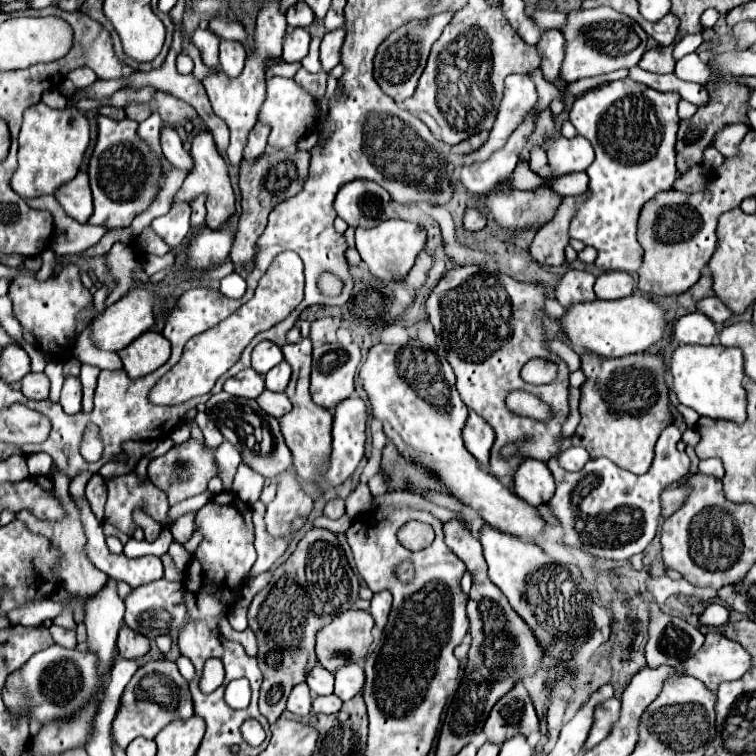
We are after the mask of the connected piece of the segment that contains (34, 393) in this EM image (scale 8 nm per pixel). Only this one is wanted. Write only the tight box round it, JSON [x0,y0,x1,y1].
[20,373,50,399]

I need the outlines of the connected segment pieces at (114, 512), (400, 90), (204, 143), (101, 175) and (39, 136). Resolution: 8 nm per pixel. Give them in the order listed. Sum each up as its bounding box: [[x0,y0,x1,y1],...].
[[106,471,170,537],[374,11,452,103],[172,131,234,229],[88,115,162,229],[10,103,90,199]]

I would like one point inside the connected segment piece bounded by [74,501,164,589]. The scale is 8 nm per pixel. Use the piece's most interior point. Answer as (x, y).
(142, 570)

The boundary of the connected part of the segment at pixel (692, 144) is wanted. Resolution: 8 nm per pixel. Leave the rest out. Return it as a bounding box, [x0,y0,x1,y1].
[676,63,752,173]

